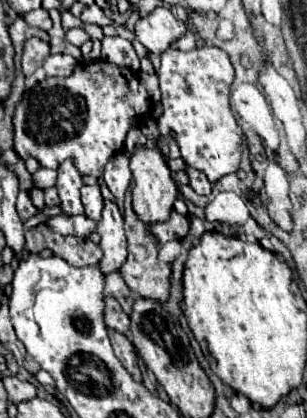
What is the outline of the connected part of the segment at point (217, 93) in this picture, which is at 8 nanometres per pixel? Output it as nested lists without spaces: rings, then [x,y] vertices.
[[[208,45],[192,51],[170,49],[162,55],[158,79],[162,91],[158,131],[162,135],[174,133],[182,159],[204,173],[210,183],[216,183],[228,173],[236,173],[240,165],[242,135],[228,103],[230,85],[234,81],[234,67],[228,53]]]

